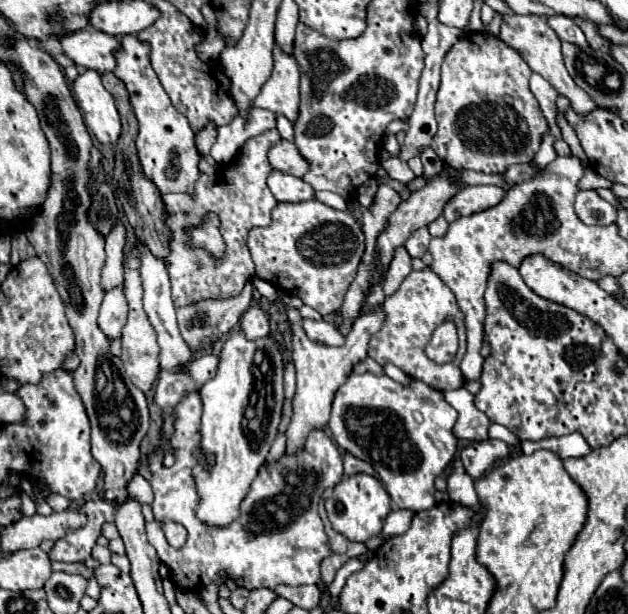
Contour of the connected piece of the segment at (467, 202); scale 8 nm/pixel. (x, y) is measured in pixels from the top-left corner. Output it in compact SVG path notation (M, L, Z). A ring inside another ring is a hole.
M464 186L444 206L444 218L448 222L454 222L460 216L470 216L476 212L482 212L484 208L492 208L502 198L504 198L504 190L498 186Z

